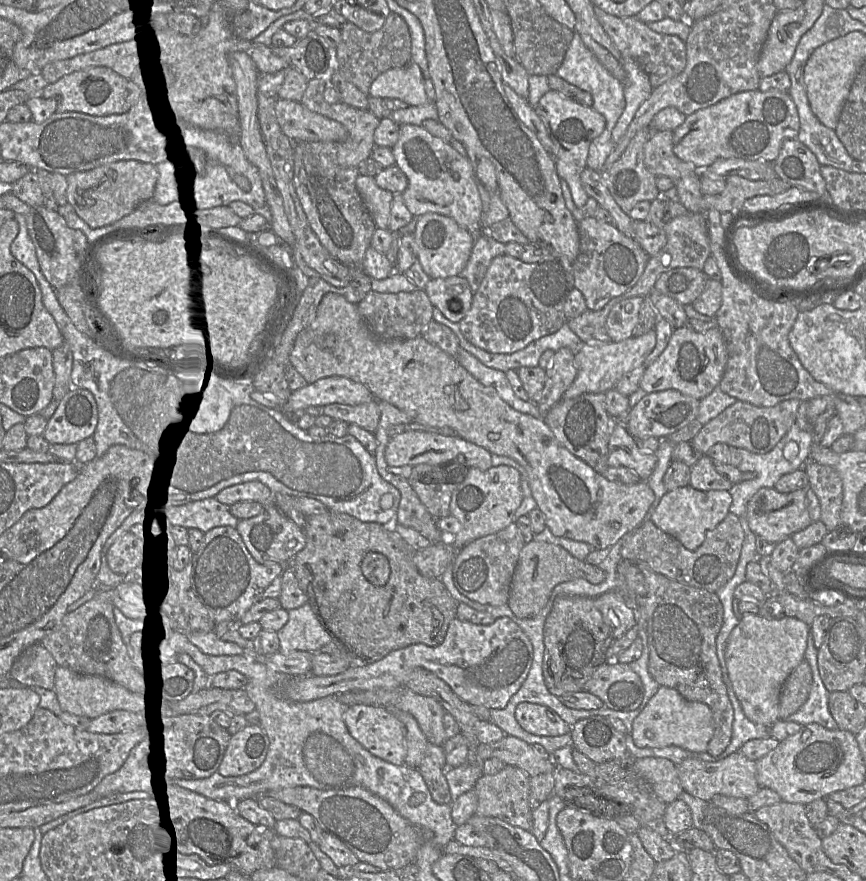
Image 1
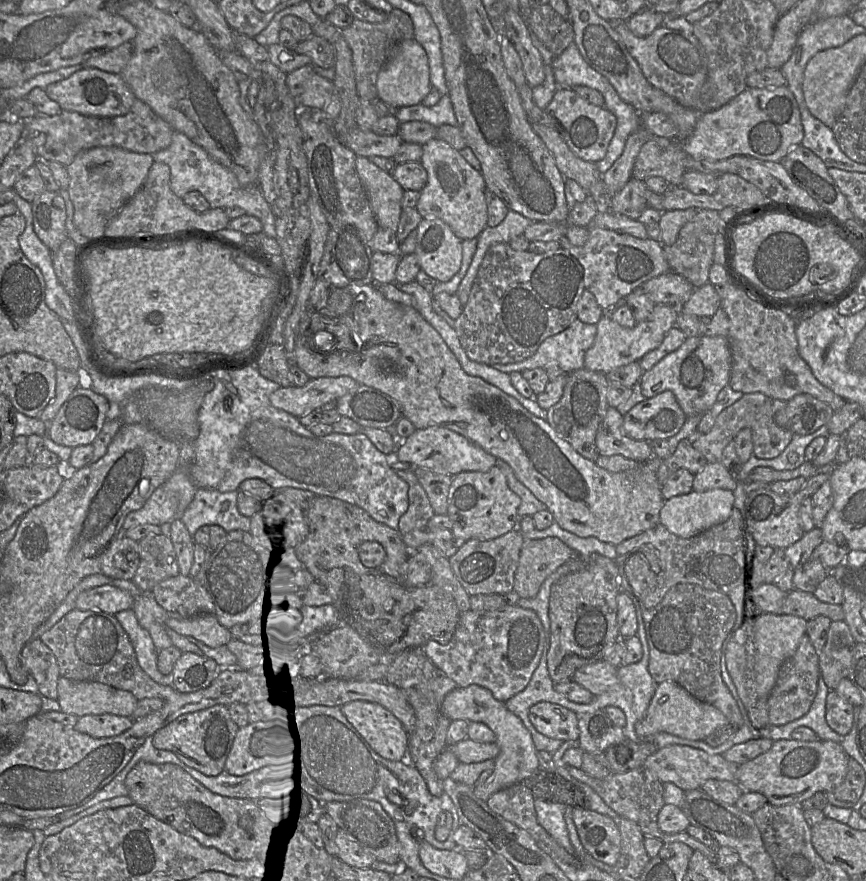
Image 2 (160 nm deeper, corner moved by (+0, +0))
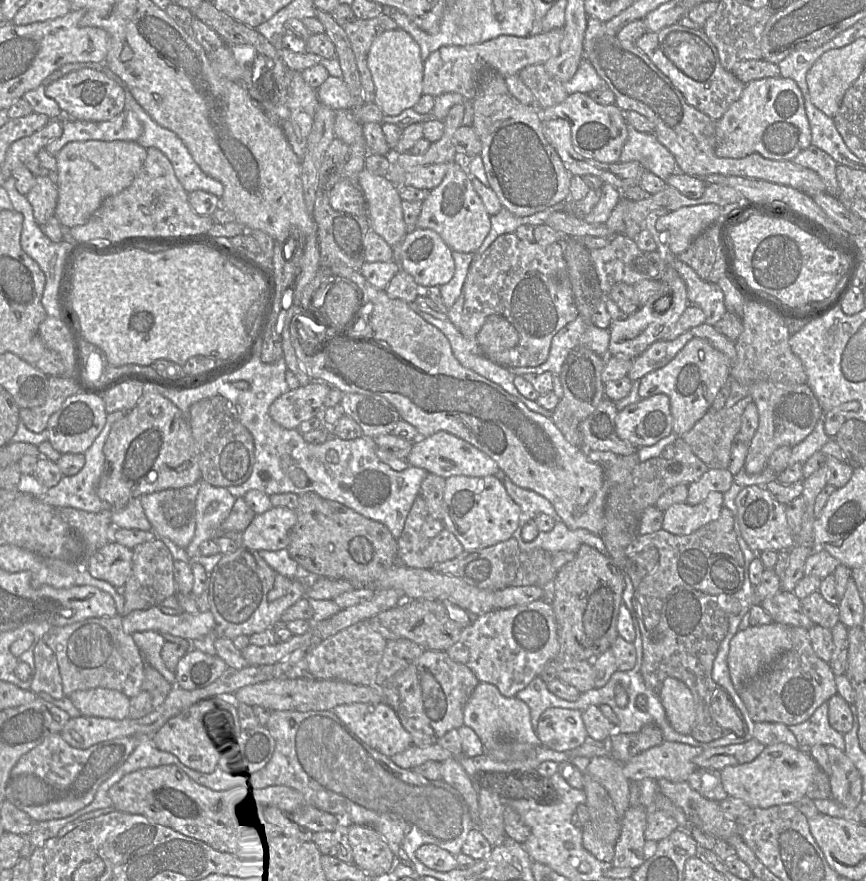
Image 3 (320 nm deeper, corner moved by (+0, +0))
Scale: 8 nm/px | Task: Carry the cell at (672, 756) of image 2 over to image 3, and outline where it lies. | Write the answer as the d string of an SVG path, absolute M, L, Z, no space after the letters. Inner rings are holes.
M664 740L623 764L624 775L630 781L644 778L664 778L671 782L687 781L688 776L698 768L693 758L703 751L701 747Z

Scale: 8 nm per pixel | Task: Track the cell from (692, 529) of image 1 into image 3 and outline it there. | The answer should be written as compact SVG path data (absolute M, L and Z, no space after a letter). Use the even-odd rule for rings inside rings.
M710 492L707 498L697 505L671 505L664 511L662 529L674 535L686 536L717 520L723 508L723 494Z

